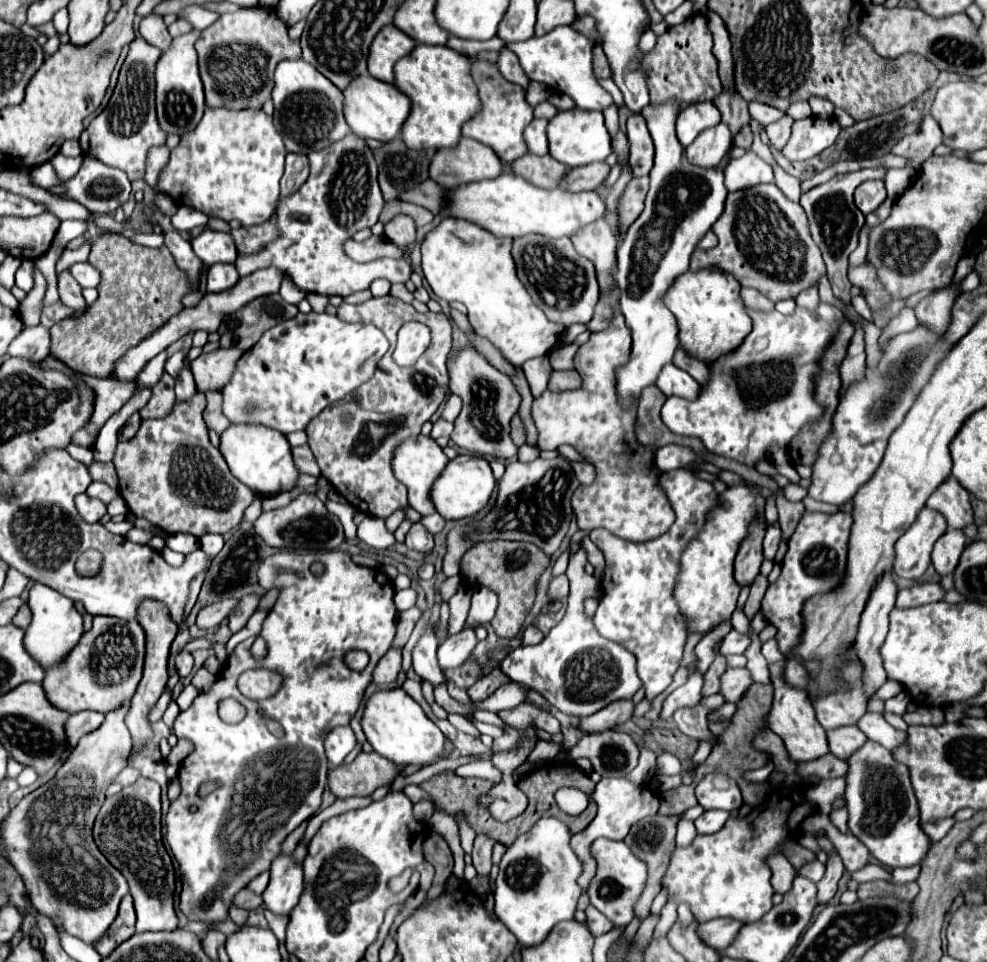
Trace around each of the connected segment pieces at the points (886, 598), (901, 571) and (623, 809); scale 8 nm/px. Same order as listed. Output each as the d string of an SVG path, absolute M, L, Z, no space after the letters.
M887 573L875 585L875 589L873 589L869 601L867 601L867 607L865 607L863 615L861 615L859 633L857 633L855 643L857 643L857 659L861 659L861 667L865 667L865 691L869 691L867 699L871 699L877 693L877 689L887 681L879 649L881 649L881 643L885 641L885 635L889 631L889 611L895 605L895 597L897 597L897 585L893 583L891 573Z
M923 507L913 525L895 545L895 565L893 571L909 581L917 581L931 563L933 543L945 533L947 523L943 515Z
M619 777L619 779L601 779L599 783L597 783L597 787L595 787L595 793L591 795L591 799L597 803L597 817L589 823L589 827L587 829L583 829L581 833L575 833L573 837L571 837L571 845L573 845L573 851L575 851L575 855L581 859L581 863L583 863L583 871L581 871L581 875L579 875L579 887L583 889L583 893L581 893L581 899L579 899L579 903L577 903L577 909L581 909L581 911L585 911L587 909L587 905L589 905L589 897L587 897L587 887L589 887L589 883L591 883L591 879L593 879L593 875L595 875L595 859L591 857L591 853L589 853L589 845L591 845L591 841L593 839L597 839L597 837L607 837L607 839L623 839L627 833L629 833L629 827L633 825L633 823L637 823L637 821L641 821L643 817L649 817L651 815L651 791L649 789L645 789L645 787L639 787L639 785L633 785L633 783L629 783L627 779L623 779L623 777Z

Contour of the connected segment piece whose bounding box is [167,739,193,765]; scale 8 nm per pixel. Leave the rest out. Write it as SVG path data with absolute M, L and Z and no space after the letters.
M181 739L181 741L171 749L171 753L169 753L169 757L167 757L167 763L169 763L169 765L179 765L191 751L193 751L193 745L191 745L189 741L183 741L183 739Z

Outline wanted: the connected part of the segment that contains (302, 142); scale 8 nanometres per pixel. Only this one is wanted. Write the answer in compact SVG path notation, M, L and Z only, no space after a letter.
M303 59L281 61L277 65L273 105L275 105L273 123L277 127L277 133L283 137L285 149L291 153L309 155L311 151L321 151L333 145L335 141L343 139L351 131L341 109L343 93Z

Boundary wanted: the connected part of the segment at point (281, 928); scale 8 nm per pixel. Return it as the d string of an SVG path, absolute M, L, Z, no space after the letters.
M265 911L265 919L269 921L269 929L275 933L279 941L285 941L285 927L287 927L287 915L277 915L273 911Z

